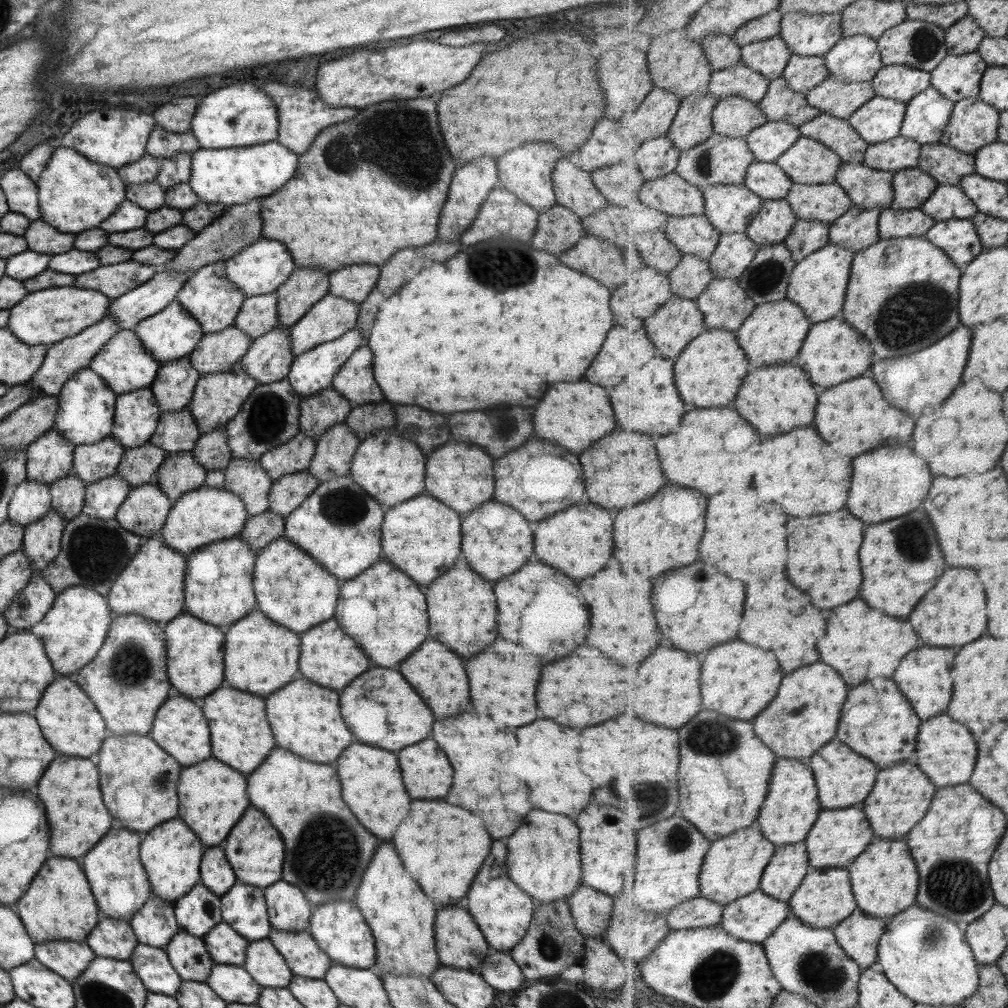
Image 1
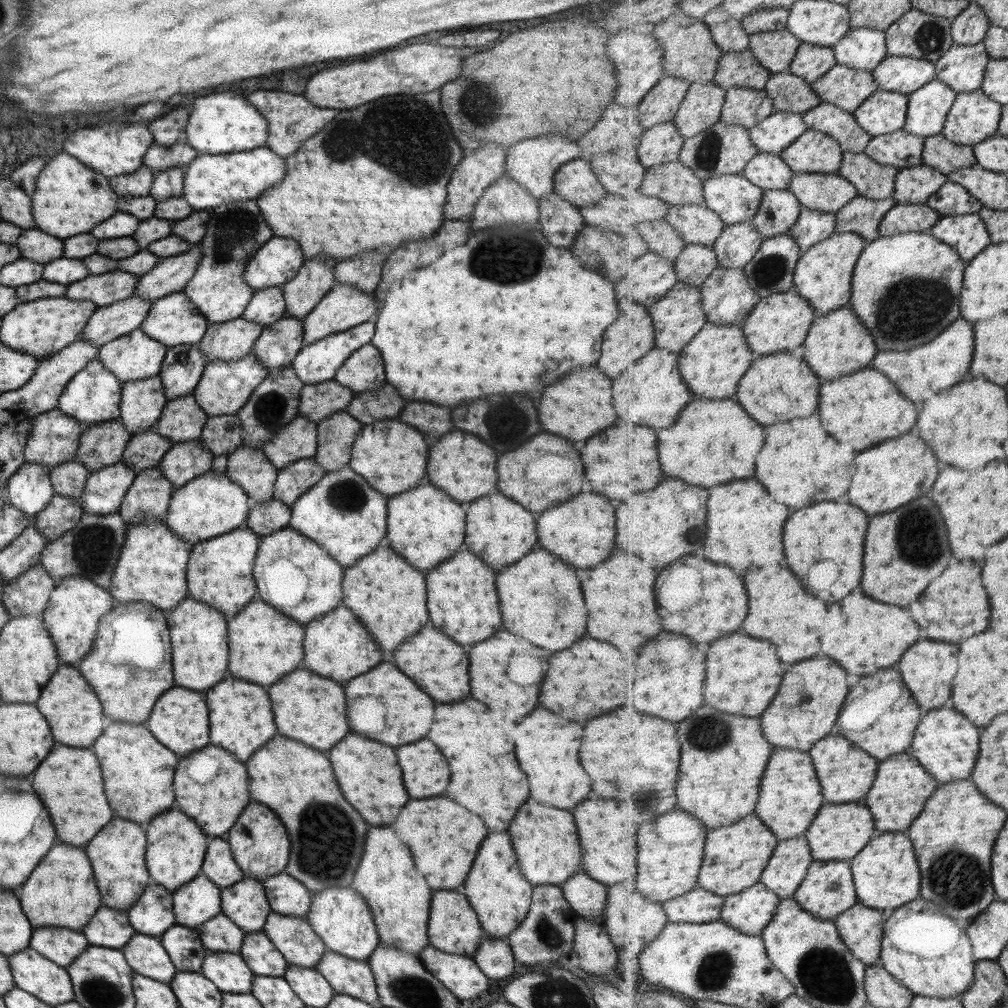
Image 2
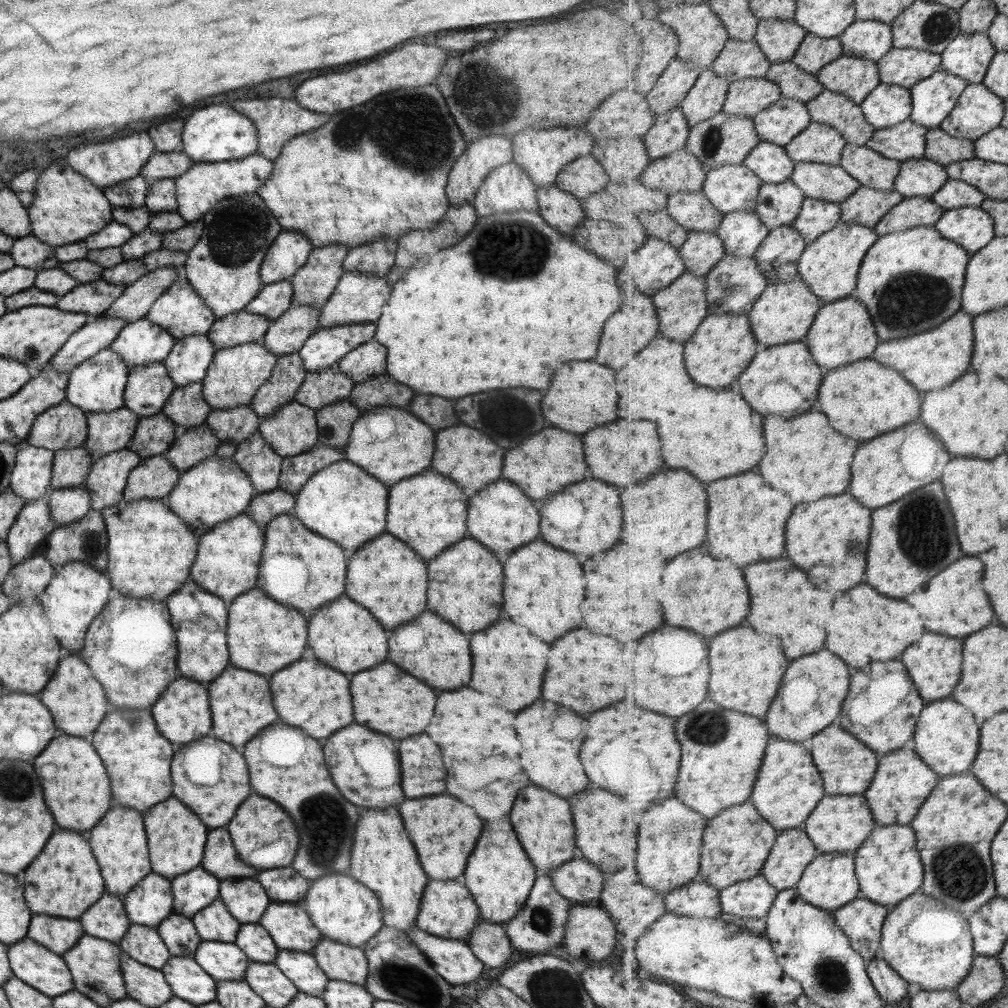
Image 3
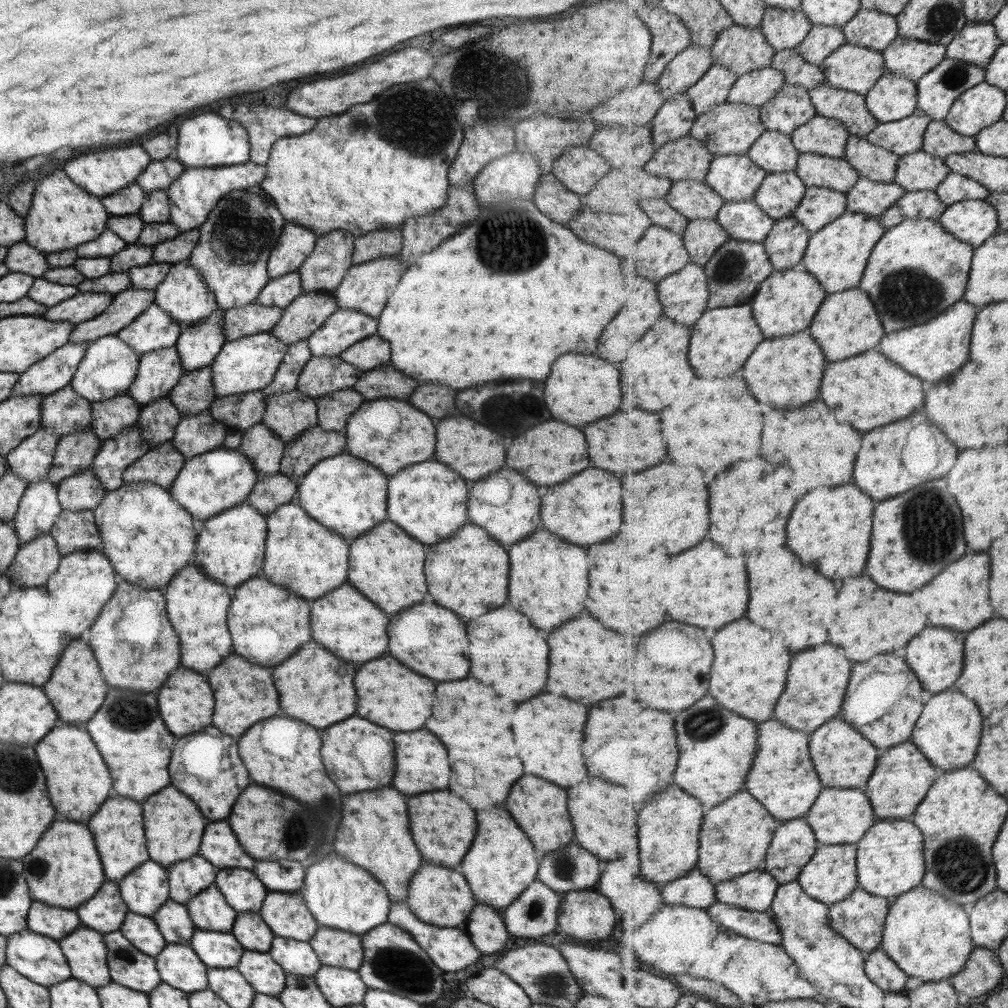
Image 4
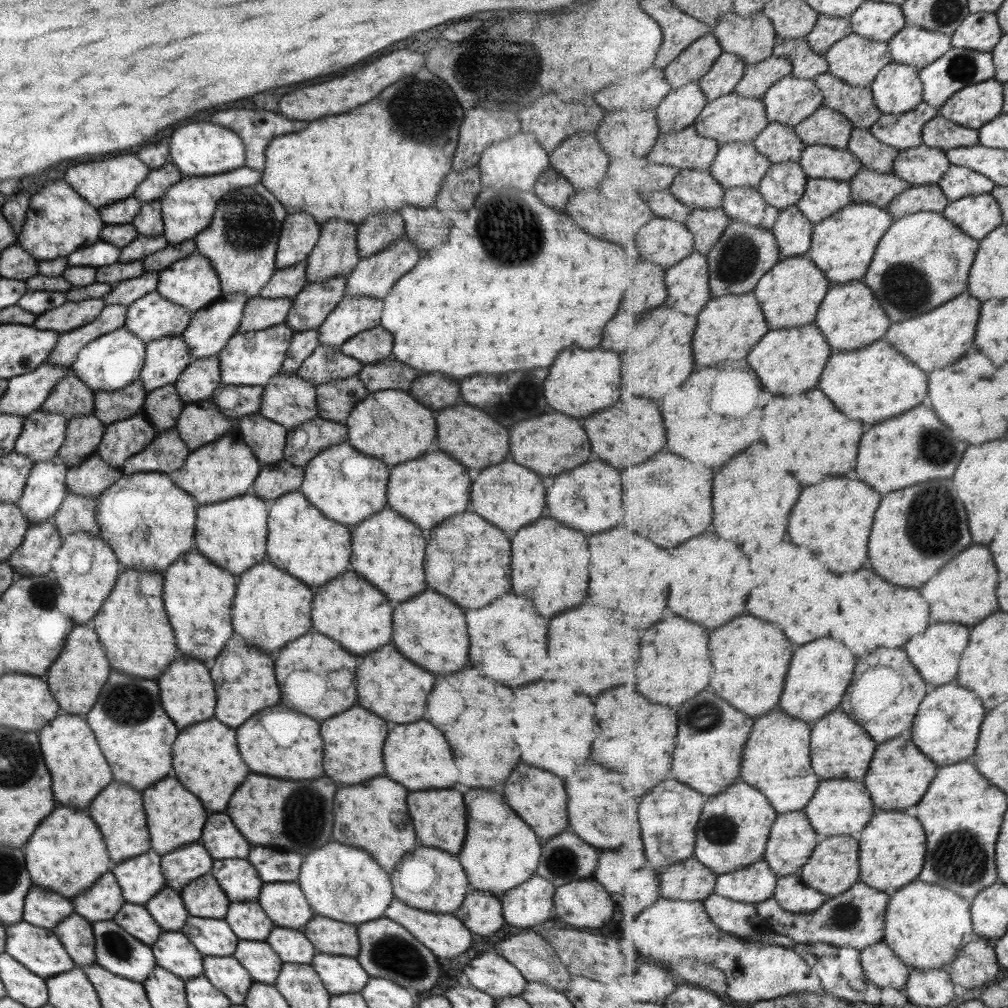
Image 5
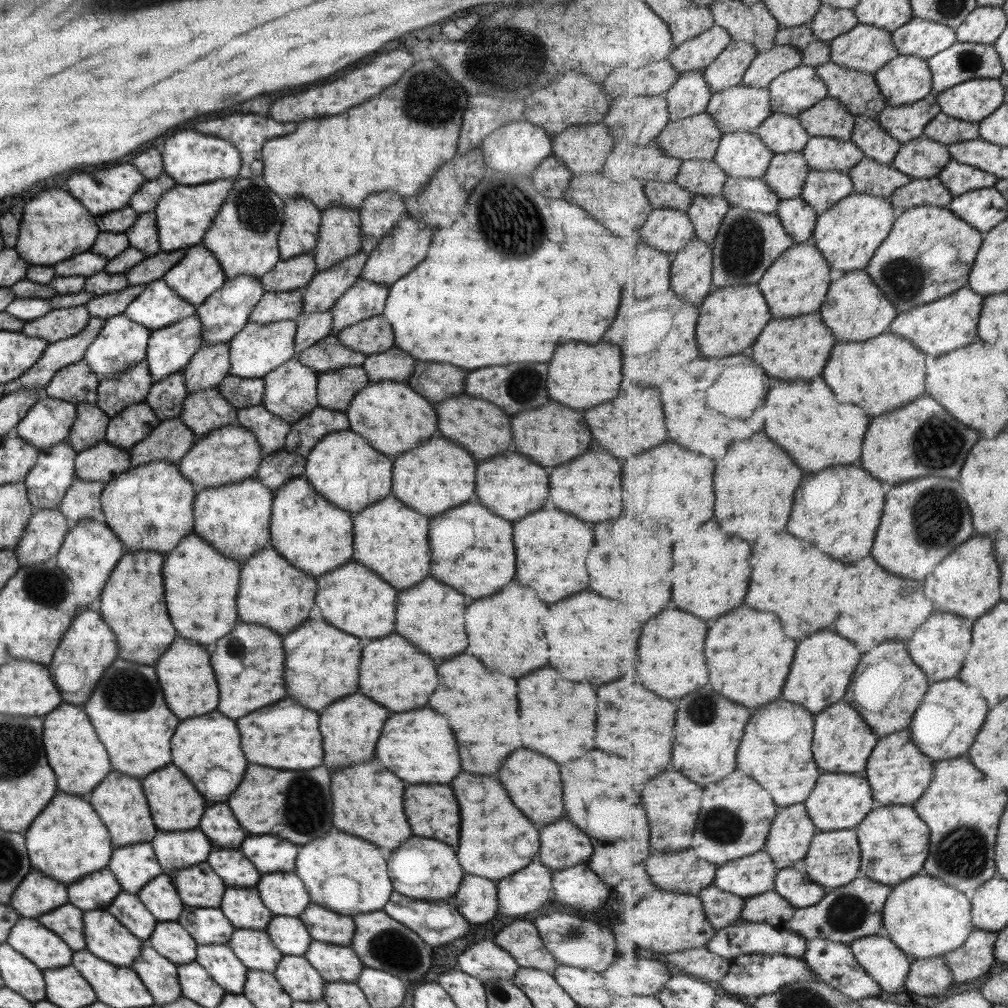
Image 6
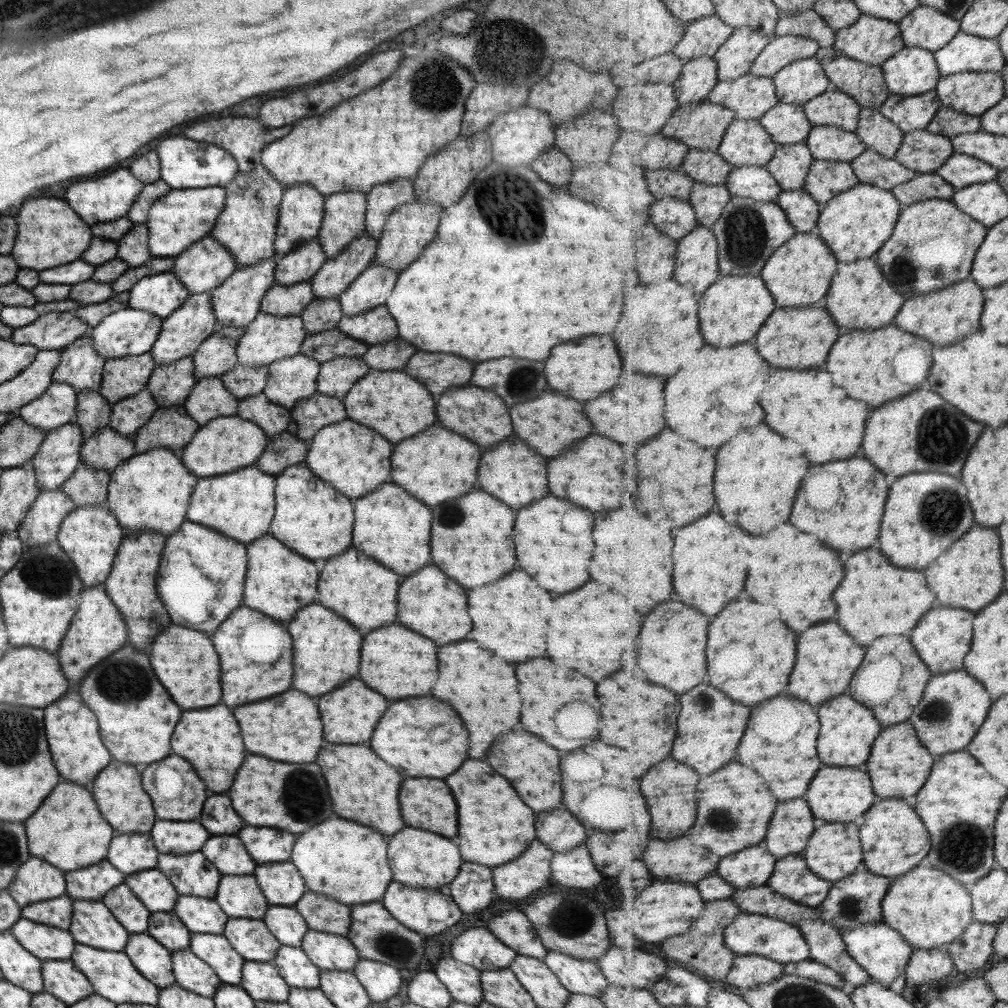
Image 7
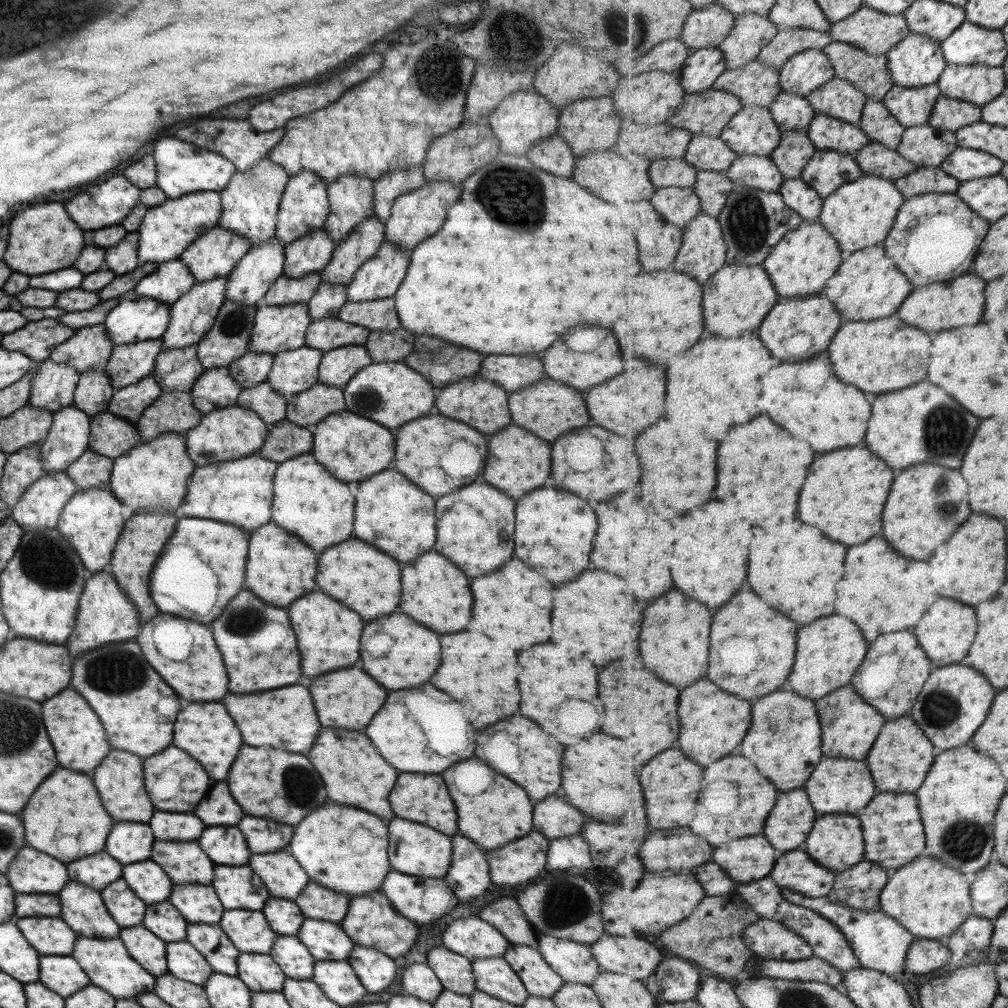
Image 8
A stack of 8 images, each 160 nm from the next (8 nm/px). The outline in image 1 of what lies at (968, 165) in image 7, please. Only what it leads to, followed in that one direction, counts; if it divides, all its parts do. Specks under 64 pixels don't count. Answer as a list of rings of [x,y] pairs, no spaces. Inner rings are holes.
[[[940,184],[920,209],[938,222],[955,218],[973,219],[980,211],[960,185],[951,184]]]

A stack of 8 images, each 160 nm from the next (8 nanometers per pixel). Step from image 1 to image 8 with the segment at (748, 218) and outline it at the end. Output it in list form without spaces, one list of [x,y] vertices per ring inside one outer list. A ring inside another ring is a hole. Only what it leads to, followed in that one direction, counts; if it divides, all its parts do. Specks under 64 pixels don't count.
[[[745,106],[720,137],[739,155],[771,156],[782,141],[782,133],[769,106]]]

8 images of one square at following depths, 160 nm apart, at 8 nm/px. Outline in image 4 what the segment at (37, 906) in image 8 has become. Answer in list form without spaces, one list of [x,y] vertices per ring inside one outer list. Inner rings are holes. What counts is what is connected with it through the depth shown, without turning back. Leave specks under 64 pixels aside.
[[[79,924],[77,929],[57,943],[73,979],[95,990],[112,982],[109,978],[107,949],[102,934]]]

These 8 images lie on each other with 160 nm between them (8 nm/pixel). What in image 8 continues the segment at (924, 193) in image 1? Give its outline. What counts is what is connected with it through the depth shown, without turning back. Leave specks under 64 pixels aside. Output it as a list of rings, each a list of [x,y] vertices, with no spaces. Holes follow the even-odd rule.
[[[929,124],[906,129],[898,153],[918,167],[940,166],[958,149],[956,131]]]

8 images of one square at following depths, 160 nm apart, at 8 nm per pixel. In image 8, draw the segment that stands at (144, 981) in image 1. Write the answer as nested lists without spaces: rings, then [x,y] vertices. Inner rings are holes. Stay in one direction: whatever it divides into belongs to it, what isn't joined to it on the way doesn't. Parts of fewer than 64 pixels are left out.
[[[122,879],[111,882],[99,894],[103,906],[120,929],[141,925],[146,904],[129,890]]]

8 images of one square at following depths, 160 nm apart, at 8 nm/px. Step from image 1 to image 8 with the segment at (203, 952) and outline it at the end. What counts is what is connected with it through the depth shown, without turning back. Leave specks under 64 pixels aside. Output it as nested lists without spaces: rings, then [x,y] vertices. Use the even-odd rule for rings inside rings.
[[[151,860],[123,865],[121,879],[146,906],[167,901],[171,895],[169,877]]]

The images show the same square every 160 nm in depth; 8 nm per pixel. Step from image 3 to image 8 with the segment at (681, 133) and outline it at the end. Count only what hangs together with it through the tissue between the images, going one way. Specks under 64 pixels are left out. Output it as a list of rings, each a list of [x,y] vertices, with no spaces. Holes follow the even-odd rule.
[[[719,47],[692,51],[680,71],[683,88],[686,94],[703,92],[713,87],[726,71],[726,58]]]

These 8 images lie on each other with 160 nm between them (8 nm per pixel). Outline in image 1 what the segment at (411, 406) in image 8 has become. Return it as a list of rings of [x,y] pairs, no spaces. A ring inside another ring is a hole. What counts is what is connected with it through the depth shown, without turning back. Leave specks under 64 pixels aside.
[[[381,429],[360,441],[347,475],[367,496],[386,509],[423,493],[423,464],[425,458],[415,444],[401,438],[394,429]]]

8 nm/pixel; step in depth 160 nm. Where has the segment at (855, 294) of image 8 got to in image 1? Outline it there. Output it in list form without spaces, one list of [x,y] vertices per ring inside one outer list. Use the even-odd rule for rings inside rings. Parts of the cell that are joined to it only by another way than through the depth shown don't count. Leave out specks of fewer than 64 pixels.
[[[838,316],[825,322],[817,322],[811,327],[795,362],[811,374],[811,382],[823,388],[831,388],[843,381],[863,376],[865,372],[869,374],[875,361],[873,354],[874,348],[865,340],[865,335]]]

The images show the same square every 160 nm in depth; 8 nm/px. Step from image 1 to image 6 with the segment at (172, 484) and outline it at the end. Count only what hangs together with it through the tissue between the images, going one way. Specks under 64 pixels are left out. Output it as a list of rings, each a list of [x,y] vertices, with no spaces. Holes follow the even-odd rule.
[[[217,388],[189,393],[178,419],[193,433],[195,442],[223,426],[238,424],[235,407],[219,395]]]

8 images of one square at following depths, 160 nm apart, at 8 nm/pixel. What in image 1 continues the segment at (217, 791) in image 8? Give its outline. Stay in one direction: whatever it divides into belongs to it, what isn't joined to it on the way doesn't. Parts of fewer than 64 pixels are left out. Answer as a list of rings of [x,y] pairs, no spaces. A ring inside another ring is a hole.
[[[204,848],[199,864],[199,883],[213,895],[220,897],[238,881],[225,859],[222,848]]]

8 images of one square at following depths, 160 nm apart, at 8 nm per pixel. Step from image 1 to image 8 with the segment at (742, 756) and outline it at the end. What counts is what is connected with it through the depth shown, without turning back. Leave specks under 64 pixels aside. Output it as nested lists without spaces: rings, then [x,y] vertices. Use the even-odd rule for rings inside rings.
[[[707,678],[695,682],[695,686],[683,690],[679,700],[679,714],[683,722],[679,748],[701,766],[709,766],[711,762],[729,756],[751,728],[751,708],[751,702],[721,690]]]

